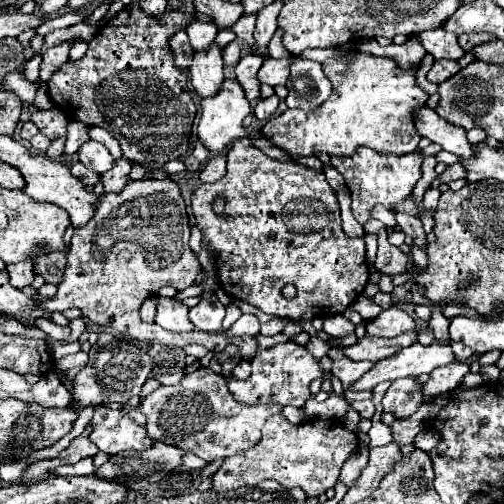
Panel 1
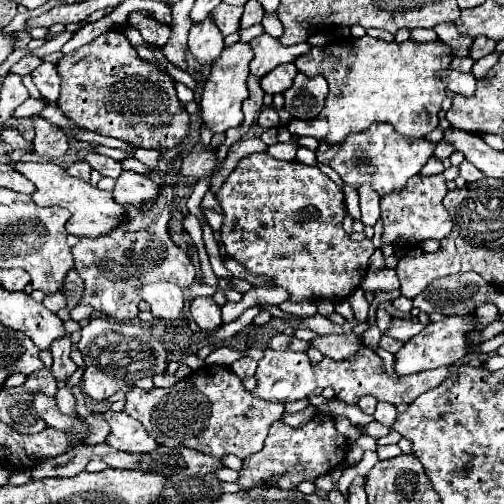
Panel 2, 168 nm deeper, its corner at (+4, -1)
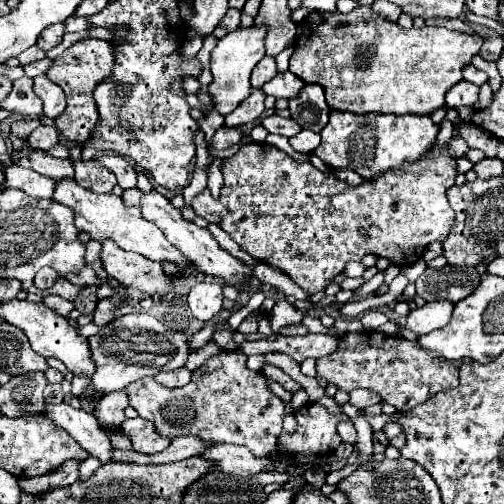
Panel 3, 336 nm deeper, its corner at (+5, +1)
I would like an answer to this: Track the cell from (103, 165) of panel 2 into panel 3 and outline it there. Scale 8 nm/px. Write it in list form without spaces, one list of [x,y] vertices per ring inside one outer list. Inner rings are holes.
[[[103,154],[103,156],[95,158],[95,162],[101,162],[101,166],[109,168],[117,176],[119,186],[123,190],[137,186],[137,172],[133,168],[133,162],[129,162],[125,156],[119,156],[119,154]]]

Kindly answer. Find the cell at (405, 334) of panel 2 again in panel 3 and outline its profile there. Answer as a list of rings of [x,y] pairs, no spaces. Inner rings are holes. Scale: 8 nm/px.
[[[427,302],[421,308],[413,308],[407,316],[405,328],[417,336],[429,334],[437,328],[443,328],[451,318],[453,304],[451,302]]]

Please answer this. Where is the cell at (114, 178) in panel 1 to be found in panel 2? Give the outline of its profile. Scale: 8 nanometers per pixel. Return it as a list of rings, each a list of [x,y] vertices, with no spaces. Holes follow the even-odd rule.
[[[122,172],[122,176],[116,180],[114,200],[122,206],[126,204],[136,210],[148,210],[158,198],[158,188],[160,186],[150,178],[144,178],[136,172]]]

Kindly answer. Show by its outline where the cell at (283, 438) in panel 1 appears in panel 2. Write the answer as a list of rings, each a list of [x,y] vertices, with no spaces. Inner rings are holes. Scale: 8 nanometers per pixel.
[[[316,412],[314,420],[302,424],[300,428],[290,428],[280,420],[270,428],[264,448],[256,452],[252,458],[244,460],[238,484],[244,488],[252,488],[254,484],[268,484],[292,490],[296,484],[304,480],[314,482],[320,474],[338,468],[344,462],[348,450],[350,444],[342,434],[336,432],[334,418],[324,412]]]

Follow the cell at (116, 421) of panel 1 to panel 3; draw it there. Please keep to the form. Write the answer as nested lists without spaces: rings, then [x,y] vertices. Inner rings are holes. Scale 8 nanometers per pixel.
[[[133,418],[133,420],[125,420],[121,424],[123,434],[131,440],[133,450],[135,452],[143,452],[143,454],[155,454],[161,452],[169,446],[169,438],[163,438],[155,432],[153,424],[149,420],[143,418]]]

